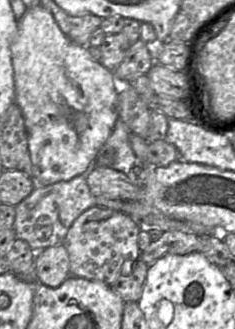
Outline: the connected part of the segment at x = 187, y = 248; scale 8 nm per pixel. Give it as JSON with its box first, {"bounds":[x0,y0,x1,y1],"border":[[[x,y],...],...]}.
{"bounds":[139,232,202,265],"border":[[[164,232],[158,240],[152,241],[141,252],[139,259],[151,265],[165,255],[186,255],[199,252],[201,247],[202,238],[200,236],[183,232]]]}

